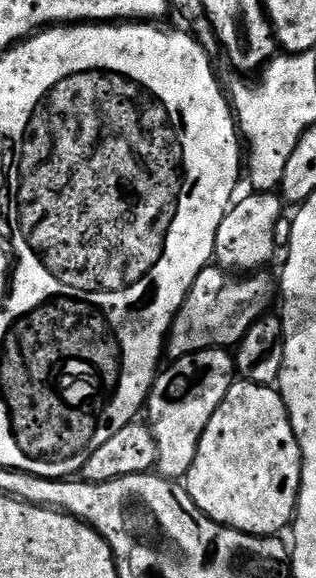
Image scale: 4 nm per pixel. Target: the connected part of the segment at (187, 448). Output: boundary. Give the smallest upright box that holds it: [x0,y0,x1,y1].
[147,347,235,479]

